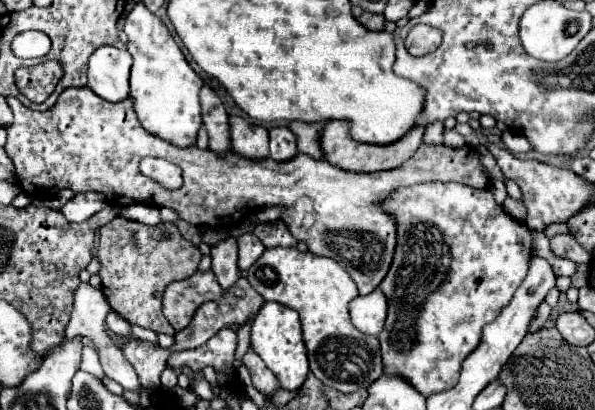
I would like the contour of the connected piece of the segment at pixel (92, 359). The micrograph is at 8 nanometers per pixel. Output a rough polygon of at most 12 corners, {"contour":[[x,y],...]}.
{"contour":[[84,346],[82,364],[84,372],[90,372],[100,382],[104,380],[104,370],[98,362],[94,348]]}

